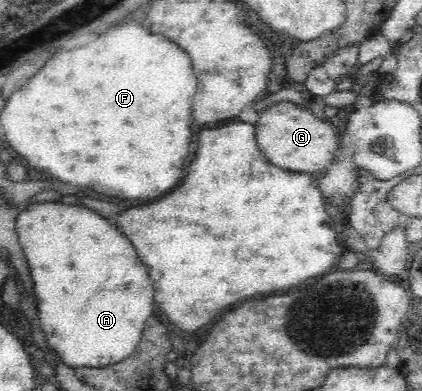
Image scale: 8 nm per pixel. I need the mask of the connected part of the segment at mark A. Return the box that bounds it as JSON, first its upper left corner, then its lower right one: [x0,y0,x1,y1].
[16,203,153,370]

